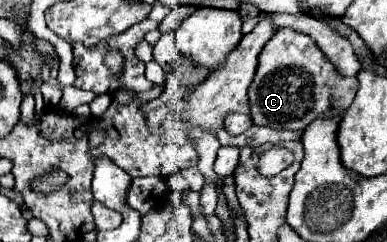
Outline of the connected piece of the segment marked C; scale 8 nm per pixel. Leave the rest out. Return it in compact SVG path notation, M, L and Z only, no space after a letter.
M279 28L259 54L259 68L249 88L251 118L257 126L275 130L303 130L319 114L347 110L357 94L357 78L339 76L333 64L303 66L303 32Z

